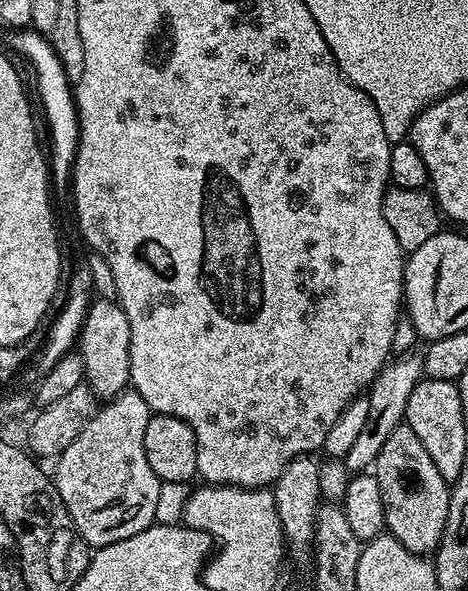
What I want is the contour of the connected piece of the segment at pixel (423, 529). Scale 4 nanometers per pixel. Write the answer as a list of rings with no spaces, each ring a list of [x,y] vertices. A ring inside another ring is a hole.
[[[404,425],[395,429],[387,437],[375,464],[375,474],[379,481],[379,493],[383,493],[383,513],[388,534],[400,541],[407,550],[422,557],[436,552],[443,537],[443,525],[447,525],[450,484],[439,477],[435,461],[423,449],[419,437]]]

